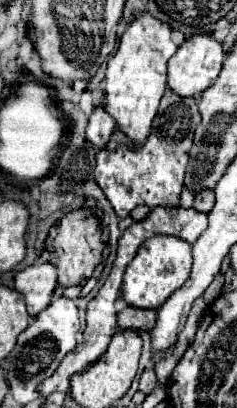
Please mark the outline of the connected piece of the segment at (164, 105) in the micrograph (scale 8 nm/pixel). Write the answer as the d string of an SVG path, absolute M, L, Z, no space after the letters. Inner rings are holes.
M166 90L162 96L158 114L154 118L152 134L148 136L142 148L126 148L122 132L114 132L110 144L98 152L94 182L102 188L110 200L118 218L126 218L132 208L144 204L148 208L174 208L180 206L180 192L184 182L184 172L192 148L192 136L200 124L200 112L194 98L180 98L174 92Z

